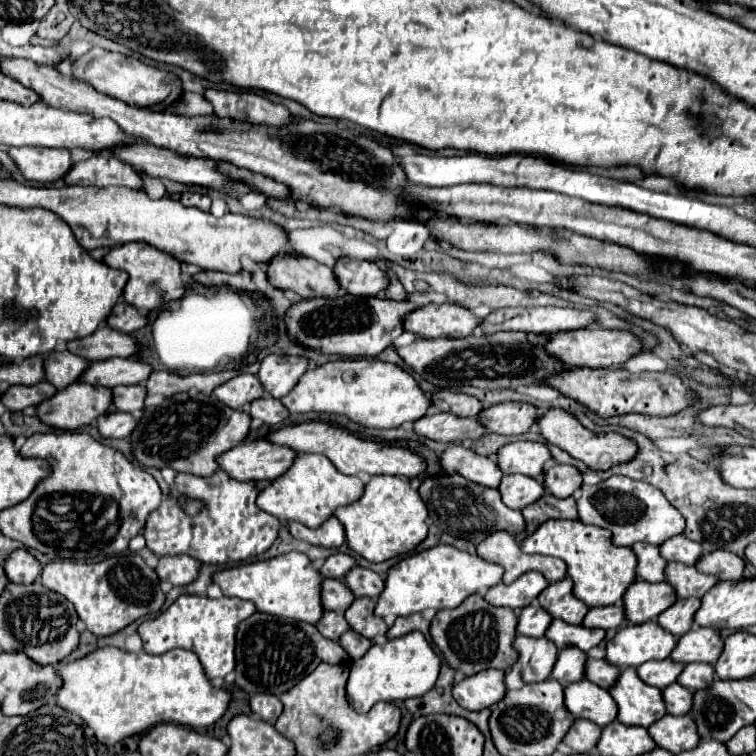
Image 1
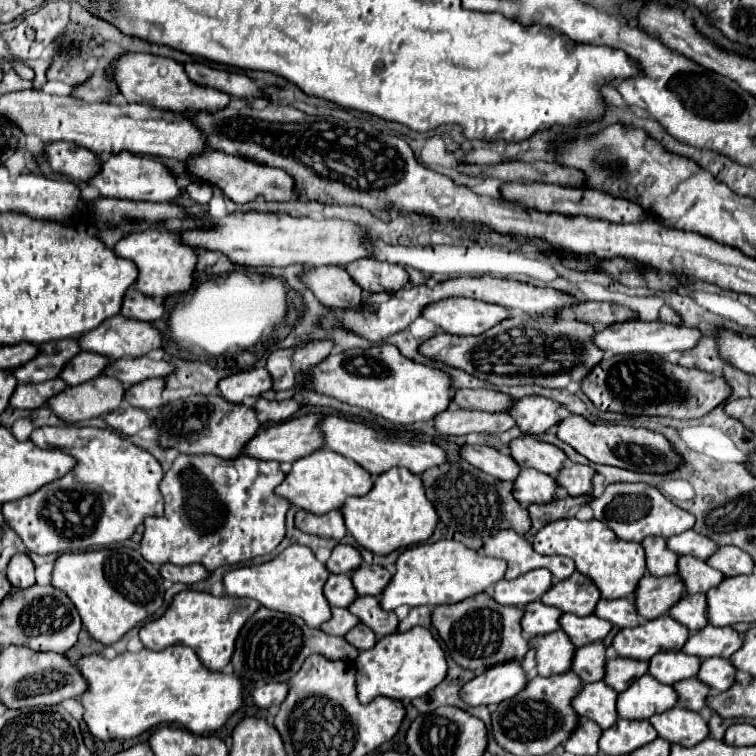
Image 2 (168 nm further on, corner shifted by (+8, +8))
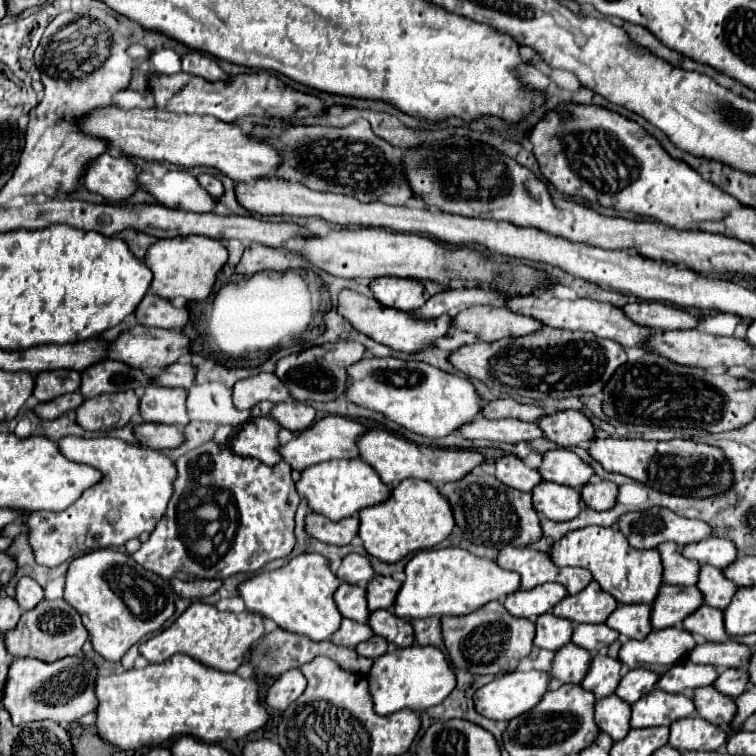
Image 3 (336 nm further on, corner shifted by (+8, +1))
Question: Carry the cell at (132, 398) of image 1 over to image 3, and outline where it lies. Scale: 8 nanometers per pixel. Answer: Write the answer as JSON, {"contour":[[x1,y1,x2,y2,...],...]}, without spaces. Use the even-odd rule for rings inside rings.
{"contour":[[150,385,140,401,142,421,166,423,166,425,188,425,186,411,186,389,168,389,160,385]]}

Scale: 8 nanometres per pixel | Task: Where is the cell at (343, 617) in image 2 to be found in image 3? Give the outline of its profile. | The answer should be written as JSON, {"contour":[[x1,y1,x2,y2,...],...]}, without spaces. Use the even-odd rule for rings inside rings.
{"contour":[[344,619,340,631,332,635,332,643,344,645,344,647,356,647,362,641,368,641,372,637,372,629,364,623,356,623,352,619]]}

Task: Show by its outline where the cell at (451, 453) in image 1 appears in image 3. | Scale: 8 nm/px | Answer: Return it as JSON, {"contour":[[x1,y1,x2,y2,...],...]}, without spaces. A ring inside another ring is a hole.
{"contour":[[506,455,496,461,496,477,508,487,528,493,532,493,532,489,542,483,542,475,538,473,538,469,528,467,516,455]]}

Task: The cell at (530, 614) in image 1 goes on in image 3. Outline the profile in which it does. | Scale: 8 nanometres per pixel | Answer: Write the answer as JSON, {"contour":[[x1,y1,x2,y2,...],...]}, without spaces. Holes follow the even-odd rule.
{"contour":[[552,613,540,615,536,621,536,637,534,637,534,645,540,649,548,649,548,651,558,651,560,647,564,647,566,643,572,641,572,621,556,617]]}

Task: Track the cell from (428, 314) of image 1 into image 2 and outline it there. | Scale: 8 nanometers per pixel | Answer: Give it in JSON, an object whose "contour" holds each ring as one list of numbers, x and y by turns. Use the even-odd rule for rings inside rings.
{"contour":[[448,298,428,304,422,310,422,316,434,322,448,334,480,334,498,322,502,322,508,314,502,306,488,304,472,298]]}

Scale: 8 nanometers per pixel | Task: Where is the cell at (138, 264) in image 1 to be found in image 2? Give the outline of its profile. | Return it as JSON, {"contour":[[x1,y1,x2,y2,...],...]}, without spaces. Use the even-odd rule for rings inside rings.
{"contour":[[148,230,148,232,130,232,116,246,114,252,122,258,128,258,138,264,136,288,152,298,164,298,174,292,184,292,192,286,192,272,196,266,196,254,190,246,184,246,170,232]]}

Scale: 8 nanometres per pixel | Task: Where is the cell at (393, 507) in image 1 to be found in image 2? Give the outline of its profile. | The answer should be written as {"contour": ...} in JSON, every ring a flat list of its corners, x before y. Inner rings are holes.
{"contour":[[392,468,376,476,372,490,360,498,348,498,340,512,354,540,374,554,390,554,398,548,424,542,434,532,438,520,434,506,424,494,420,476,408,472,406,468]]}

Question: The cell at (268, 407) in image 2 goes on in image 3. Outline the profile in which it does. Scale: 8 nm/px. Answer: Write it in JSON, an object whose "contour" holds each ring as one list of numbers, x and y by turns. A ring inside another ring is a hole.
{"contour":[[300,401,274,405,270,415,284,429,290,429,294,433,300,433,300,431,308,429,314,423,314,419,316,419,316,411,308,403,300,403]]}

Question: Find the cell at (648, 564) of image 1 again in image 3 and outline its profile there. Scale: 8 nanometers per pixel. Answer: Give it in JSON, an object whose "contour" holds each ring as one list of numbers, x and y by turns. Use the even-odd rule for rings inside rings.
{"contour":[[662,543,658,547,658,551,660,551,662,563,664,563,664,581,668,585,682,585,682,587,696,585,696,575,700,571,698,561,686,559,678,551,676,543]]}

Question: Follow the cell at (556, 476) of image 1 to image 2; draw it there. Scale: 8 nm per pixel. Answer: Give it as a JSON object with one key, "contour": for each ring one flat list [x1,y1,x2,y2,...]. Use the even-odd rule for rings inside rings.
{"contour":[[564,464,564,468,558,472,556,482,570,494,570,496,578,496,578,494,588,494,590,490,590,478,594,476,594,470,590,466,584,464]]}

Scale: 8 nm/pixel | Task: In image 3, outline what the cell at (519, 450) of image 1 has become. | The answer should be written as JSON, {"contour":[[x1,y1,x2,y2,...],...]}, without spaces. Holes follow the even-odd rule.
{"contour":[[558,447,544,455,540,475,546,481,582,489,594,477,594,469,588,463,584,463,576,453]]}

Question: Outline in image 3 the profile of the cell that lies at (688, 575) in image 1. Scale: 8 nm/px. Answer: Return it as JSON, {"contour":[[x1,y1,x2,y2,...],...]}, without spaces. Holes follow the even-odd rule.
{"contour":[[702,565,698,577,698,589,704,595,706,605,724,611,724,607,728,607,728,601,732,601,732,595,738,591,738,585,726,579,718,567]]}

